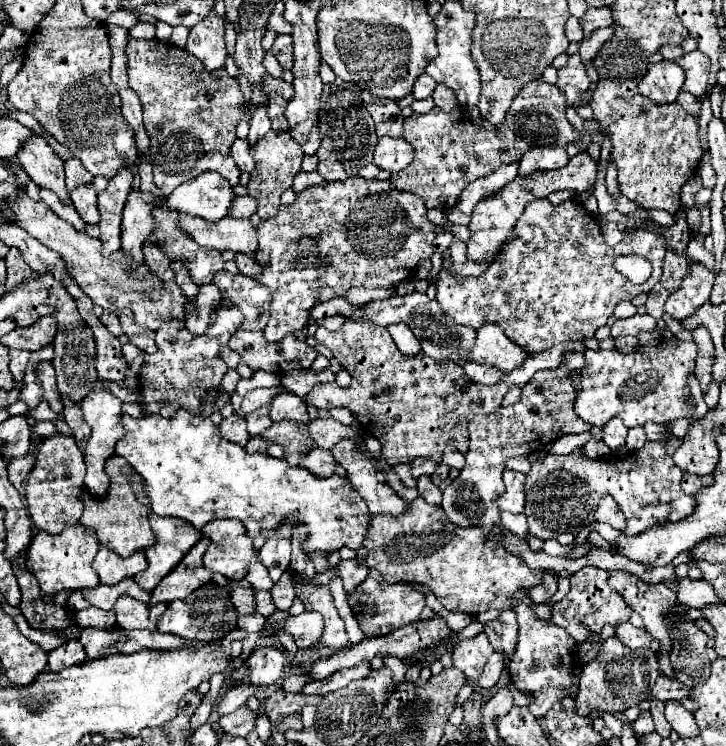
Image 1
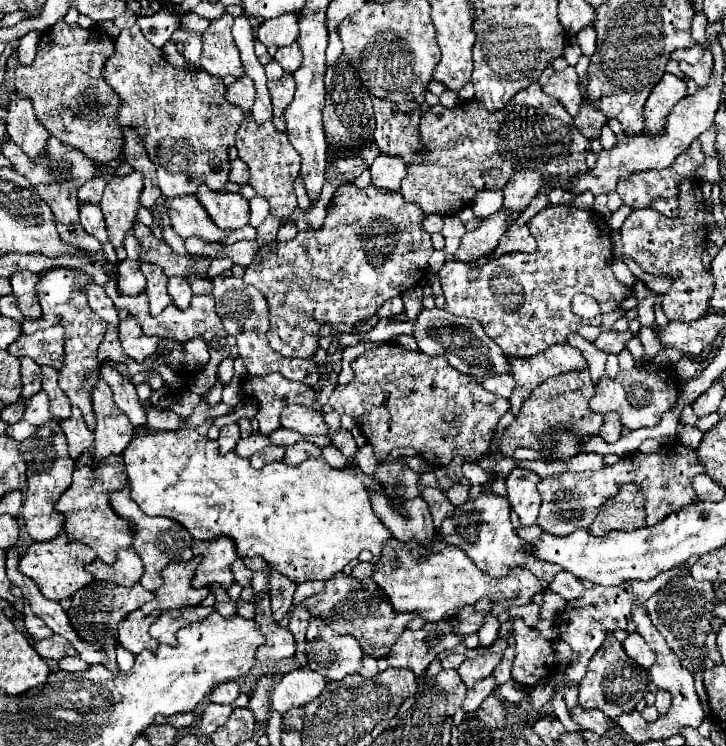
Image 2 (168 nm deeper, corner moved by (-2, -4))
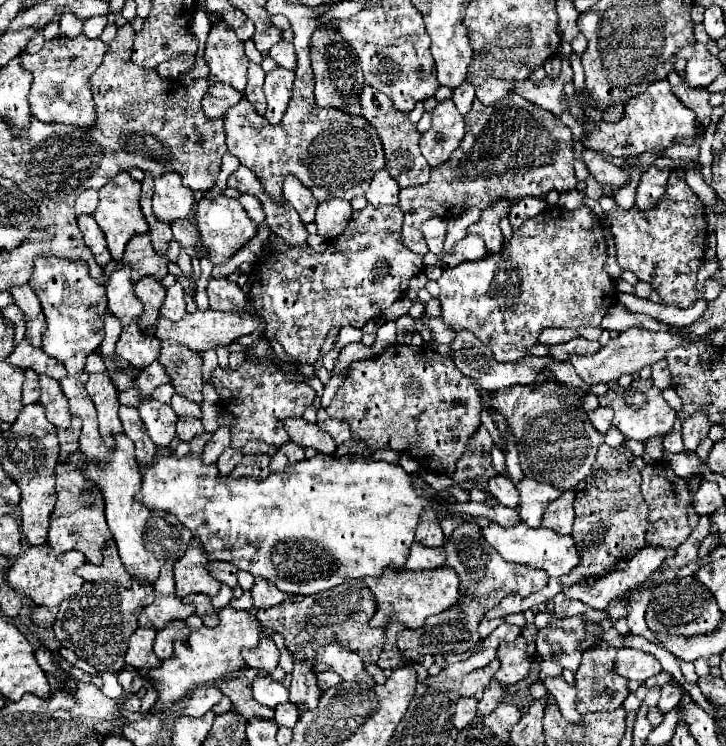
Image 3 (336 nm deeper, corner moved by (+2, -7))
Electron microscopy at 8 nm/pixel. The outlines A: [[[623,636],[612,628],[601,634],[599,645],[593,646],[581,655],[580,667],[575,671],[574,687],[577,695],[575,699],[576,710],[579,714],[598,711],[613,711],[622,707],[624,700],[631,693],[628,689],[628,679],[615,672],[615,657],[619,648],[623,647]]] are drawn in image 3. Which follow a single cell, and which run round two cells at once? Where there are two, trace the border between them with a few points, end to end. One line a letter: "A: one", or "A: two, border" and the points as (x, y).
A: one

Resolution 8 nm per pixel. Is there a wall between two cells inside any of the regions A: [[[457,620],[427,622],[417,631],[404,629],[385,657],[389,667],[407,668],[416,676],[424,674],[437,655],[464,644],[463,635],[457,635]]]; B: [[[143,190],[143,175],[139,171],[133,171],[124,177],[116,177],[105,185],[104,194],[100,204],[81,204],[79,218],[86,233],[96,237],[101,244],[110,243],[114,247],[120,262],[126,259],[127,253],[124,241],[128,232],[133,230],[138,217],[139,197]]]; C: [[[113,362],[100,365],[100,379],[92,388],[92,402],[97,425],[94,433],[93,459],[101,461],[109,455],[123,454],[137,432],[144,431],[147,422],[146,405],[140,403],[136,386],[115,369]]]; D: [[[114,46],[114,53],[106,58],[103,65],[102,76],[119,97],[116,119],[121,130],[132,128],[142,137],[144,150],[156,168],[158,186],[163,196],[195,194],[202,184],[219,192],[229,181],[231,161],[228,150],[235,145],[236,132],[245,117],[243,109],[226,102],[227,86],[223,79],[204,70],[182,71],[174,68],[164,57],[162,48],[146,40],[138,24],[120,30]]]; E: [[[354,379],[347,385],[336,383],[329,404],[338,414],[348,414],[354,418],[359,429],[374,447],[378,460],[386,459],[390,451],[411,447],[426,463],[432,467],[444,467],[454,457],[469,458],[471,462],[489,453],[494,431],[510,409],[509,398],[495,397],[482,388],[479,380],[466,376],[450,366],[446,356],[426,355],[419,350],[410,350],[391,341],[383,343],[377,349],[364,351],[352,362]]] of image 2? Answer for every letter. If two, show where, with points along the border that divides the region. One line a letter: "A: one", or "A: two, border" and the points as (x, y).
A: one
B: two, border (99, 204), (104, 222), (109, 240)
C: two, border (101, 377), (109, 386), (115, 404), (127, 416), (129, 422), (137, 431)
D: one
E: one

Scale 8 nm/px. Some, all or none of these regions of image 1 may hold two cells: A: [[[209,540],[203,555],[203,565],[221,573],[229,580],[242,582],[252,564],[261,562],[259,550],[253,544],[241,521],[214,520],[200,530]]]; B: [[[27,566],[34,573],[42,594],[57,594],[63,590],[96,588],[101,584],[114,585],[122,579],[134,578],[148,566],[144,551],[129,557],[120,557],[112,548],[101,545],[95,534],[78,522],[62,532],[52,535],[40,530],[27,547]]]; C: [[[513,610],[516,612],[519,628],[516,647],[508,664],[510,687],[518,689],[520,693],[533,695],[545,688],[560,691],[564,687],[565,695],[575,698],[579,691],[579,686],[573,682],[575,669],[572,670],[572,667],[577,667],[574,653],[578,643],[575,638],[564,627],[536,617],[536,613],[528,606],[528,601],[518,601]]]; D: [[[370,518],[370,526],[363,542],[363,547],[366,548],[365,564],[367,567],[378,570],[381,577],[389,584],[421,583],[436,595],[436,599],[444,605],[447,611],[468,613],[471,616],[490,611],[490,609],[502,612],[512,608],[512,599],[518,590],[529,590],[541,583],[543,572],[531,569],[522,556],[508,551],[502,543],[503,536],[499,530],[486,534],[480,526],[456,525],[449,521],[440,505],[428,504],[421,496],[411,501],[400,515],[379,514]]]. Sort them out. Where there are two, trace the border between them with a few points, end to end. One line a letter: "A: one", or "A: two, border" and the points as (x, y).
A: one
B: two, border (101, 545), (90, 565), (101, 583)
C: one
D: one

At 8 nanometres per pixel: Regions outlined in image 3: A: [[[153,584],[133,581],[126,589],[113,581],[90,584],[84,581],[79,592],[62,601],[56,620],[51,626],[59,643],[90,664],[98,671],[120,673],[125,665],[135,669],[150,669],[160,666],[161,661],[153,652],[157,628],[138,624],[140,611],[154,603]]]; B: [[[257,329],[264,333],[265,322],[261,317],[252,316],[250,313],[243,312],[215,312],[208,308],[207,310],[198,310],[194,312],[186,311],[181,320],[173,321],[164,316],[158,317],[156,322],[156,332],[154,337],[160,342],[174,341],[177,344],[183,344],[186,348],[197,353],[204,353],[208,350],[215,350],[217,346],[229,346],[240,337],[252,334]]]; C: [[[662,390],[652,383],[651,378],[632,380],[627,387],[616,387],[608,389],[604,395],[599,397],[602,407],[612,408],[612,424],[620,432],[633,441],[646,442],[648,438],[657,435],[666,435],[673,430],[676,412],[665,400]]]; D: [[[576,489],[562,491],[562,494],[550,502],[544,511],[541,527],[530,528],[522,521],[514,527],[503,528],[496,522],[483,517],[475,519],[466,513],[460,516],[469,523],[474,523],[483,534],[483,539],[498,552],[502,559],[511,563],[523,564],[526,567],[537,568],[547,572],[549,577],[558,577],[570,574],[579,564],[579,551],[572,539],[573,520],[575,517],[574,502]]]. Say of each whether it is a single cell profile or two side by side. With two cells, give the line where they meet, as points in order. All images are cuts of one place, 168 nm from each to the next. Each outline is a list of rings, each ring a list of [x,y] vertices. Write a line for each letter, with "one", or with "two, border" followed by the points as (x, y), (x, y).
A: two, border (139, 626), (128, 637), (123, 657), (125, 664)
B: one
C: one
D: two, border (541, 527), (552, 528), (558, 533), (570, 535)

